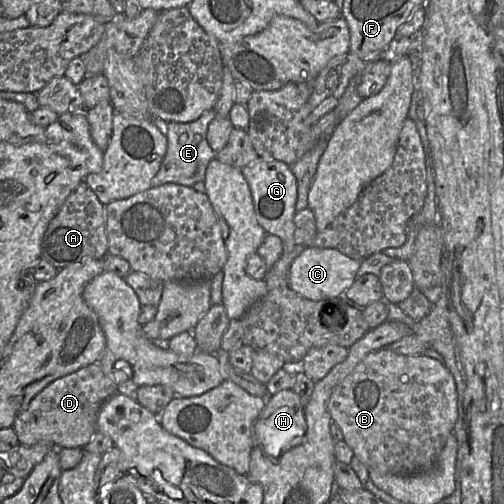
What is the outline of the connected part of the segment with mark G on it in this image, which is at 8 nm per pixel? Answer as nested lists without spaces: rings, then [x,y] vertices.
[[[259,157],[256,161],[240,169],[251,189],[255,215],[266,234],[278,236],[283,243],[283,253],[278,261],[268,270],[265,281],[269,290],[289,287],[288,274],[292,262],[300,255],[303,248],[295,243],[294,217],[297,203],[297,179],[291,167],[273,157]]]

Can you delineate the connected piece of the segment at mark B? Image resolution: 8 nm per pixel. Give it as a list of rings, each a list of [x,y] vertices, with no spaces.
[[[383,347],[370,353],[361,361],[343,381],[337,384],[330,396],[328,410],[332,420],[343,433],[343,440],[348,444],[356,456],[368,469],[375,469],[390,474],[416,474],[430,470],[437,462],[438,457],[446,444],[447,438],[453,433],[458,418],[458,397],[453,375],[447,367],[438,360],[420,355],[398,354],[389,347]]]

